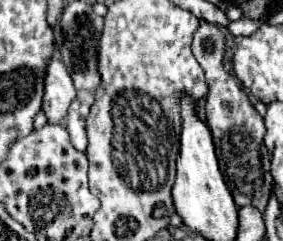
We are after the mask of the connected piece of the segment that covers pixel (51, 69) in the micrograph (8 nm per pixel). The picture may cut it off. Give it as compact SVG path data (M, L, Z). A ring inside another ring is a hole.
M52 58L46 66L44 100L42 100L42 110L48 122L62 122L74 96L76 96L76 90L68 70L60 60Z

